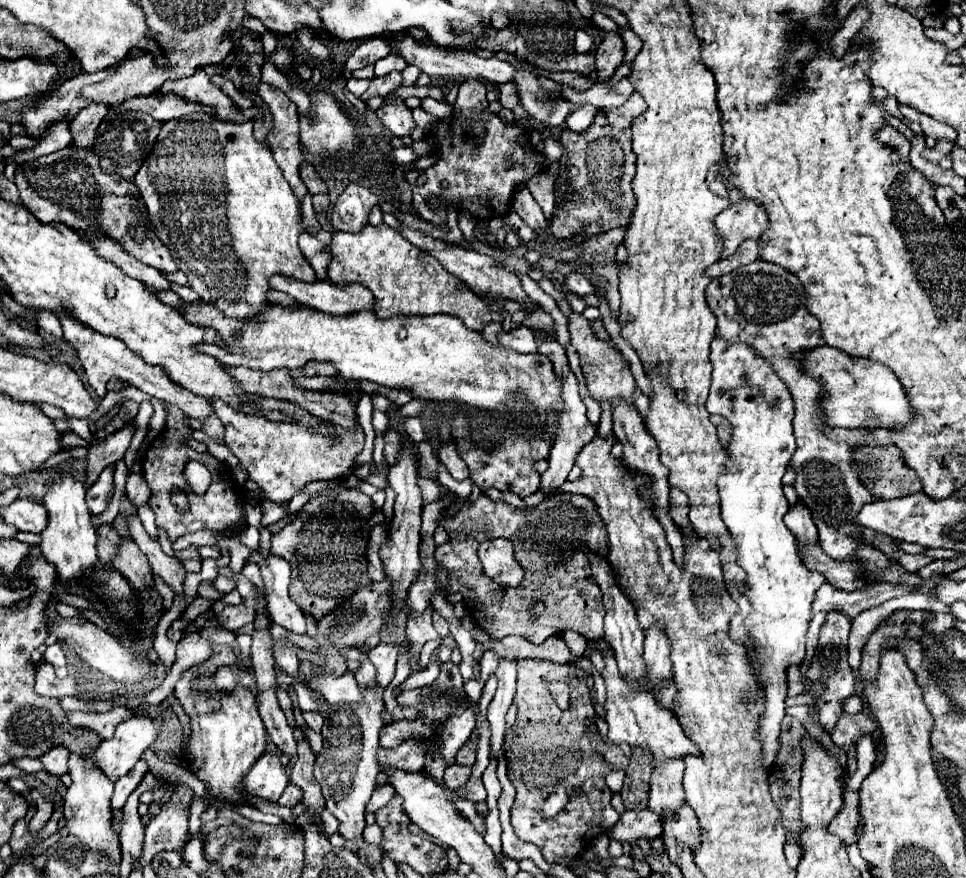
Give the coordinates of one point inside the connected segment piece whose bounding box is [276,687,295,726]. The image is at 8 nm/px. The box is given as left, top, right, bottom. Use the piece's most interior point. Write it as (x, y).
(285, 702)

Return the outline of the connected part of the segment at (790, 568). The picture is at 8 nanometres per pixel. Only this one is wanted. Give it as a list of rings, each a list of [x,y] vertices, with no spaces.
[[[716,336],[712,340],[712,386],[710,396],[706,402],[706,410],[710,414],[720,414],[728,418],[732,424],[732,442],[728,446],[730,452],[730,464],[726,468],[726,474],[718,480],[720,490],[720,506],[722,506],[722,520],[726,522],[736,546],[738,546],[738,564],[746,570],[748,578],[744,586],[740,588],[742,594],[748,596],[752,604],[752,612],[746,618],[746,626],[754,638],[754,652],[756,660],[760,662],[760,674],[762,684],[766,686],[766,712],[760,722],[760,740],[764,746],[764,764],[766,768],[772,766],[778,750],[778,734],[780,734],[780,722],[784,718],[784,698],[786,698],[786,666],[800,664],[804,658],[806,648],[806,630],[808,622],[812,618],[810,604],[814,600],[814,592],[824,582],[824,576],[810,572],[804,562],[798,556],[796,538],[782,522],[784,514],[788,512],[788,500],[782,492],[780,478],[786,472],[786,466],[796,450],[794,434],[792,434],[792,418],[794,418],[794,400],[788,392],[788,386],[778,378],[774,372],[774,366],[770,360],[760,358],[754,348],[748,348],[748,344],[728,344],[724,338]]]

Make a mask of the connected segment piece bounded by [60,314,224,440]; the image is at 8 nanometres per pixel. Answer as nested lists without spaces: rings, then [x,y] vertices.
[[[60,316],[60,324],[64,328],[64,340],[74,344],[76,348],[76,356],[80,358],[84,370],[86,370],[86,376],[88,376],[88,382],[90,386],[96,390],[96,394],[100,398],[104,398],[107,394],[106,385],[110,378],[118,378],[118,380],[126,380],[128,384],[136,386],[138,390],[162,400],[162,402],[170,402],[170,404],[176,404],[178,408],[182,408],[182,412],[190,418],[196,418],[200,422],[204,422],[204,430],[210,434],[210,436],[218,436],[222,440],[224,436],[224,426],[222,422],[218,420],[218,416],[214,414],[212,410],[212,404],[202,398],[202,396],[196,396],[180,386],[176,386],[168,374],[164,372],[164,368],[160,366],[152,366],[148,362],[144,362],[144,358],[136,356],[136,352],[130,352],[130,348],[122,342],[122,340],[116,340],[112,336],[104,336],[104,334],[98,334],[86,326],[82,326],[80,322],[72,320],[70,316]]]

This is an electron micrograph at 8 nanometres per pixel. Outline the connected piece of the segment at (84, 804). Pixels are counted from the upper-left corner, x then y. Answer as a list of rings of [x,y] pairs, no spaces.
[[[70,754],[68,768],[70,768],[70,778],[72,784],[66,790],[64,796],[64,818],[66,818],[66,828],[70,830],[72,836],[76,836],[82,844],[86,844],[94,852],[102,852],[106,856],[112,856],[112,860],[120,860],[120,842],[118,834],[110,828],[110,798],[112,798],[112,788],[114,782],[104,776],[104,772],[90,760],[90,754]]]

